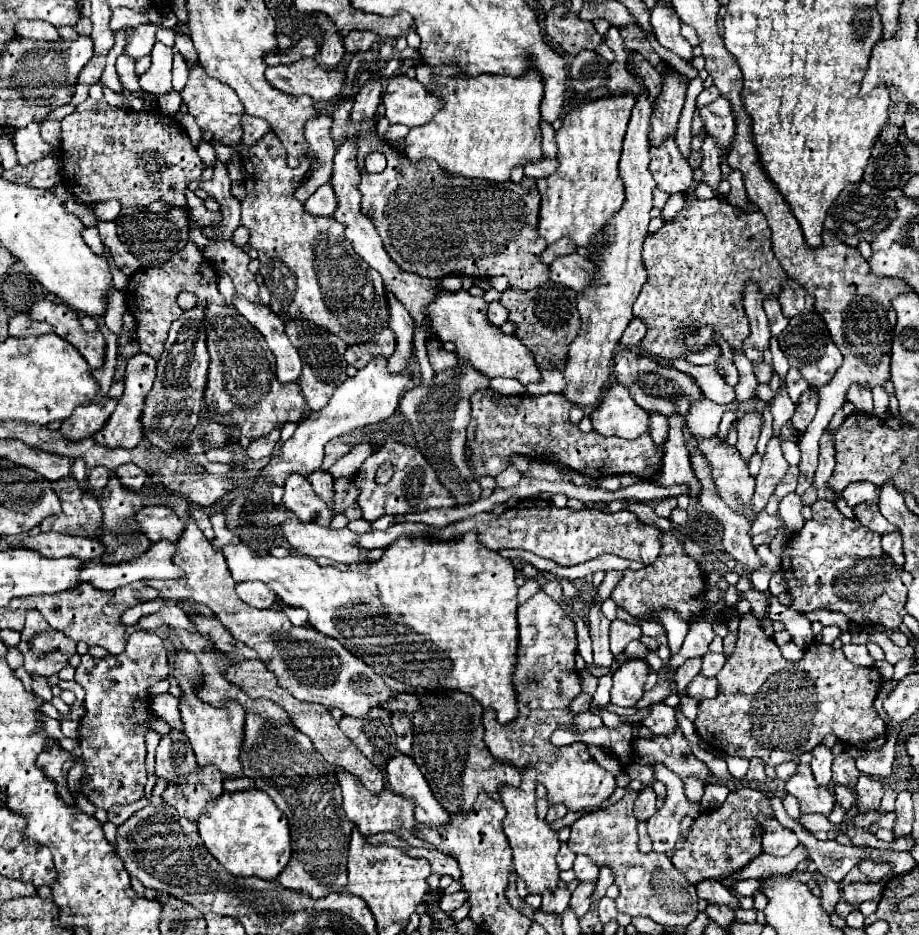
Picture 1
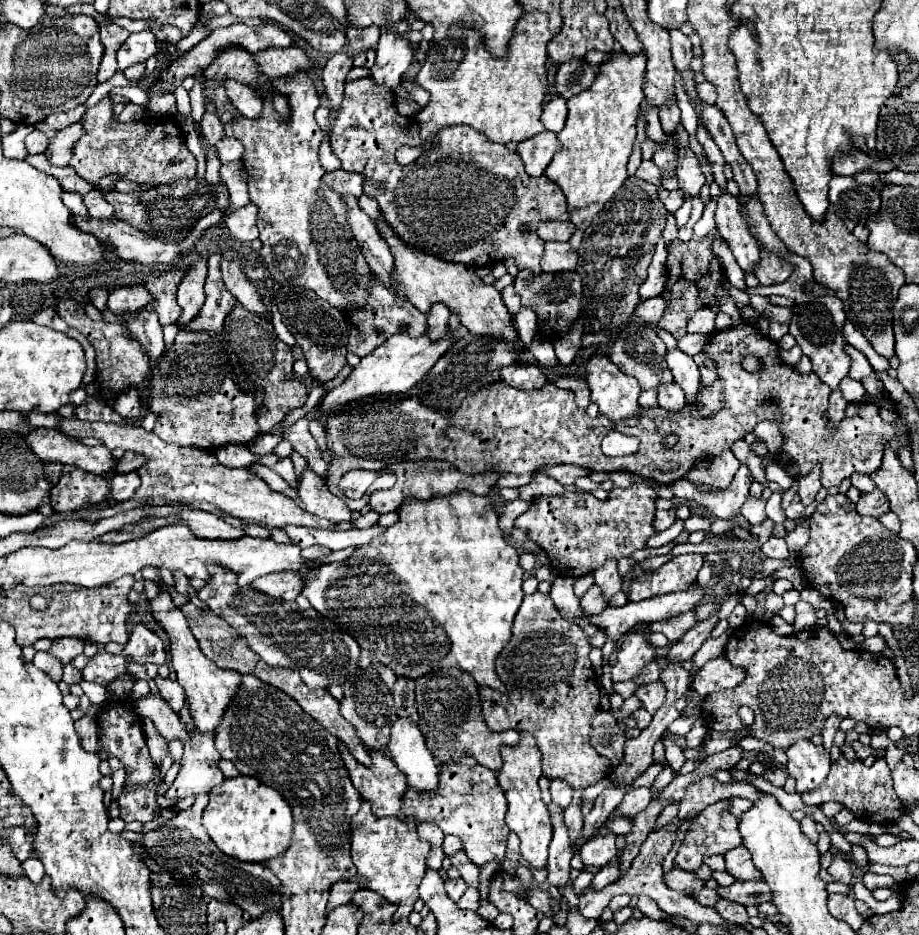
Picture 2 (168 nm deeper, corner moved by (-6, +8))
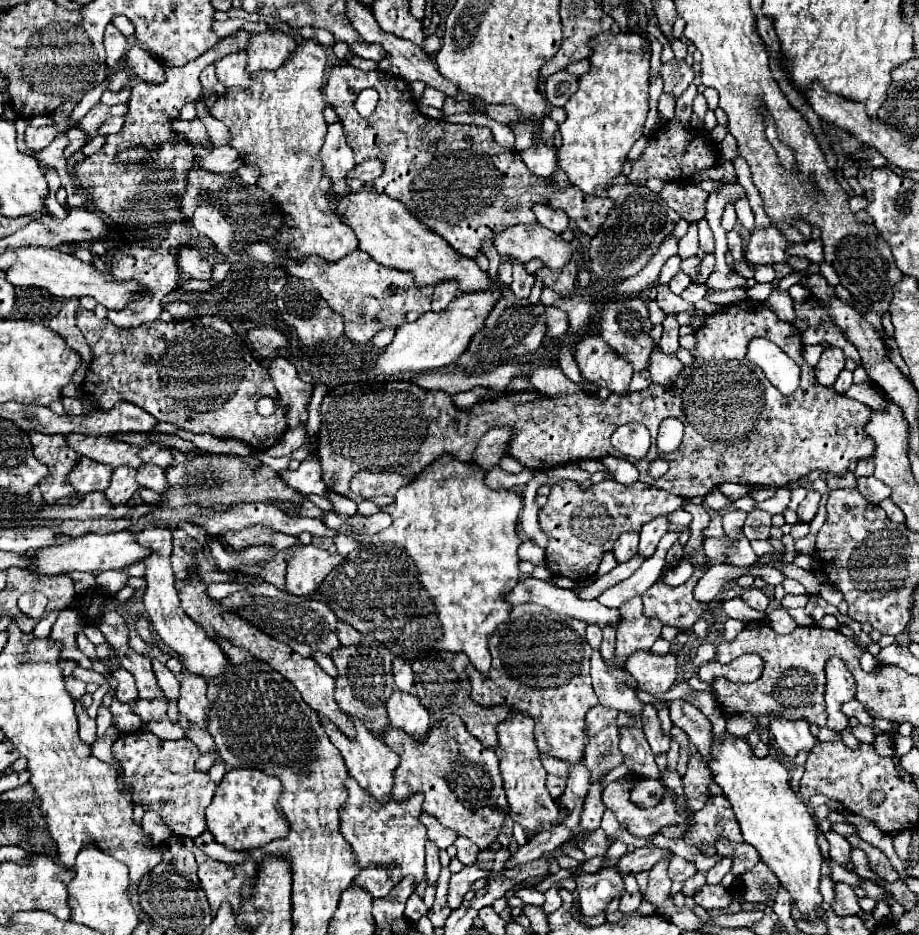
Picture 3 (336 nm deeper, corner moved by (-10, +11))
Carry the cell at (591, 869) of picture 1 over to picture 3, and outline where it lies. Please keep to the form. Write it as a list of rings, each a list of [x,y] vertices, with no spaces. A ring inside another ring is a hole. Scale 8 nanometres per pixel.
[[[595,829],[591,833],[591,837],[585,839],[581,851],[587,855],[587,859],[591,859],[591,857],[603,857],[609,847],[611,847],[611,843],[609,843],[609,837],[605,835],[605,831],[603,829]]]

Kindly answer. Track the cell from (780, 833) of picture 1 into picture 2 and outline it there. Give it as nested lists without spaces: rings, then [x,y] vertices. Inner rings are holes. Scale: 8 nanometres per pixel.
[[[729,798],[729,806],[731,806],[729,812],[739,818],[739,816],[743,816],[751,808],[751,804],[753,802],[751,800],[745,800],[745,798]]]

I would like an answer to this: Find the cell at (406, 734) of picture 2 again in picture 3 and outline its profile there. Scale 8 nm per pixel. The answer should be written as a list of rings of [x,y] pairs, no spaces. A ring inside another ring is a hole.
[[[395,689],[395,693],[387,701],[387,713],[391,715],[389,721],[395,729],[403,729],[409,737],[419,743],[427,739],[427,733],[431,731],[429,713],[415,695],[401,693]]]

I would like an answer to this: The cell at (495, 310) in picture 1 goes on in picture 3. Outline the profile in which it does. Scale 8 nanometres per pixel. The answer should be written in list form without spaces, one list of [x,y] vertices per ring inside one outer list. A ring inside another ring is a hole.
[[[513,263],[513,283],[511,283],[511,289],[513,289],[515,297],[527,299],[529,293],[531,293],[533,281],[535,281],[535,277],[531,273],[527,273],[521,263]]]

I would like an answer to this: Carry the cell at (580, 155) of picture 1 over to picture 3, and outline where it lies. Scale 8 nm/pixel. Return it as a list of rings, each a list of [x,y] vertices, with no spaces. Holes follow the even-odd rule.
[[[605,31],[591,41],[591,71],[579,77],[577,93],[567,101],[567,121],[559,125],[563,143],[557,153],[557,165],[565,171],[571,185],[583,193],[595,193],[597,187],[609,189],[621,173],[627,153],[643,135],[649,113],[649,61],[643,55],[643,37],[637,33],[613,35]]]

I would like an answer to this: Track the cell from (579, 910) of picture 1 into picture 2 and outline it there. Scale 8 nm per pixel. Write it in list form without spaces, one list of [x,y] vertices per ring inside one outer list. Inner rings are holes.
[[[613,858],[607,866],[603,866],[597,874],[595,874],[595,878],[593,878],[593,886],[595,888],[605,888],[607,884],[611,884],[611,882],[615,882],[619,876],[621,876],[621,870],[619,870],[619,858]]]

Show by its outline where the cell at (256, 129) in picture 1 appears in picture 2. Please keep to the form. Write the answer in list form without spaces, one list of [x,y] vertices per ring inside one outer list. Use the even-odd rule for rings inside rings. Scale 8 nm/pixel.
[[[225,80],[223,82],[223,88],[225,88],[225,92],[227,92],[227,98],[229,98],[229,102],[243,114],[243,116],[247,116],[247,118],[255,118],[255,116],[259,116],[261,114],[261,96],[259,96],[259,92],[255,90],[255,88],[251,88],[251,86],[247,86],[247,84],[241,84],[241,82],[237,82],[237,80]]]

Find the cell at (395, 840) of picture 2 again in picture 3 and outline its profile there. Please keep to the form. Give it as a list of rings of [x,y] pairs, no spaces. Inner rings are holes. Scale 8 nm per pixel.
[[[355,779],[347,781],[349,799],[341,809],[341,833],[353,847],[357,855],[357,863],[361,869],[369,865],[383,867],[391,871],[391,865],[399,865],[403,877],[413,875],[415,885],[425,877],[425,843],[427,843],[427,827],[419,821],[423,795],[417,793],[407,801],[389,799],[387,803],[375,801],[365,789],[359,789]]]

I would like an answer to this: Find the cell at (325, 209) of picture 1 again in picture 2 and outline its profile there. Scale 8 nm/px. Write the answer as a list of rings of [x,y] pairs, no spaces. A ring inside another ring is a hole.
[[[335,170],[335,172],[329,172],[323,176],[325,184],[339,192],[339,194],[353,194],[353,196],[359,196],[363,192],[363,174],[351,174],[351,172],[343,172],[343,170]]]

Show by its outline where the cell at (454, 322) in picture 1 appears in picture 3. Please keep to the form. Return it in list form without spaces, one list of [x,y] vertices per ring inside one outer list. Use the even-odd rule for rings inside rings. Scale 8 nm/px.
[[[371,185],[363,187],[361,191],[353,191],[349,197],[339,199],[337,211],[355,231],[361,251],[367,251],[377,263],[385,267],[411,273],[419,289],[423,289],[423,285],[435,287],[443,281],[457,281],[461,293],[491,291],[493,279],[487,275],[487,271],[479,269],[475,259],[455,253],[455,249],[447,245],[447,241],[443,241],[439,235],[435,235],[415,217],[411,217],[401,201],[387,195],[377,195]]]

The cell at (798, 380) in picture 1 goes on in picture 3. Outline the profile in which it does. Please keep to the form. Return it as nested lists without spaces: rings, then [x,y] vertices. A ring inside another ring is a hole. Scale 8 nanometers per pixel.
[[[807,345],[805,351],[803,351],[803,359],[805,359],[805,363],[815,365],[815,363],[819,361],[821,351],[823,351],[823,345]]]

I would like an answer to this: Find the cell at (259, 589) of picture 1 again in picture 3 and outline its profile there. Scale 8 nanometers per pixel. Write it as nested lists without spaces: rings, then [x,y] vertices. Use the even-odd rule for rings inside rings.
[[[301,545],[299,549],[291,549],[291,557],[287,561],[285,573],[285,587],[287,593],[293,595],[311,595],[325,575],[343,561],[339,553],[323,551],[315,545]]]

